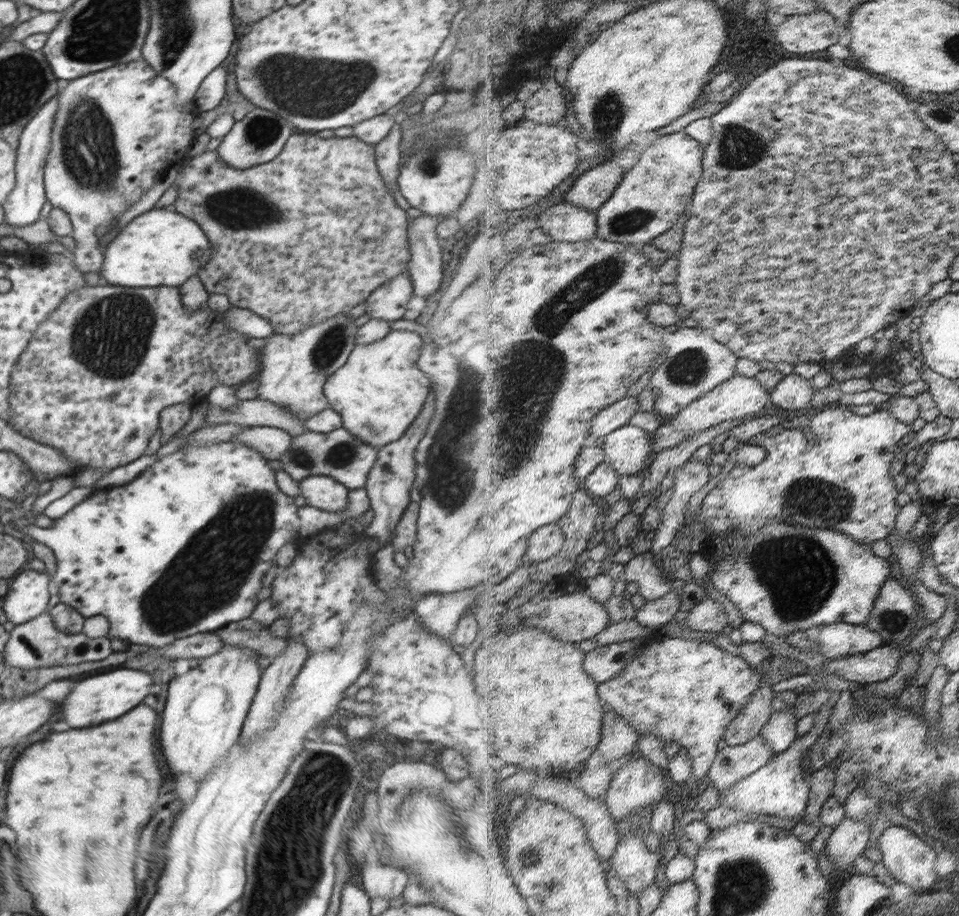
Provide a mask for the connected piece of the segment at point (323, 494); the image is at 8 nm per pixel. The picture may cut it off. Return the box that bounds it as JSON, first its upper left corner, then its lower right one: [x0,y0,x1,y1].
[298,475,349,512]

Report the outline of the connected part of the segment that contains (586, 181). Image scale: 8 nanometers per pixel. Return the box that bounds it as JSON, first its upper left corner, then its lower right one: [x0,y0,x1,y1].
[566,161,625,212]

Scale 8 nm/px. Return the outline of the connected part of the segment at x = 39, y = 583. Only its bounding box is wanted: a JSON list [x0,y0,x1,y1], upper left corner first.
[4,570,52,624]

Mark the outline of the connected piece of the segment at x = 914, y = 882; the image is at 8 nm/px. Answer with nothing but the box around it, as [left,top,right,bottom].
[879,825,938,893]

